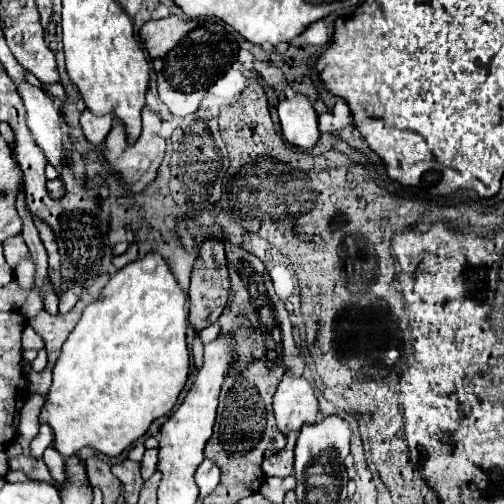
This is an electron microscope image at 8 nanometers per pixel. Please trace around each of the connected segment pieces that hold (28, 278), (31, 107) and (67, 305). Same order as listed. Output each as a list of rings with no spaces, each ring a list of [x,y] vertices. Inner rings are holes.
[[[32,259],[20,261],[20,265],[14,269],[14,279],[22,289],[32,289],[32,285],[34,285],[34,263],[32,263]]]
[[[24,83],[18,87],[18,93],[26,107],[26,123],[36,137],[38,147],[44,151],[48,163],[62,173],[64,169],[64,131],[62,131],[62,115],[56,109],[54,101],[44,95],[42,89]]]
[[[72,289],[62,291],[62,293],[60,293],[60,313],[68,313],[68,311],[74,307],[76,301],[78,301],[78,297],[74,295]]]

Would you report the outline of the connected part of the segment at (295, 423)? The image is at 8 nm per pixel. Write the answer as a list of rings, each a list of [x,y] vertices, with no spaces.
[[[284,375],[274,393],[274,415],[284,435],[300,431],[304,423],[316,423],[318,399],[314,387],[304,377]]]

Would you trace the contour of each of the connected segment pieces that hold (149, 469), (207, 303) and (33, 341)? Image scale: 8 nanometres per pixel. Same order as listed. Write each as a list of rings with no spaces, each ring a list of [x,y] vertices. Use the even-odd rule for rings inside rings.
[[[148,449],[142,459],[142,477],[144,479],[148,479],[156,471],[156,463],[158,463],[158,449]]]
[[[206,239],[200,245],[196,265],[192,271],[192,285],[190,285],[190,325],[194,329],[204,329],[218,321],[220,313],[226,307],[230,295],[230,279],[228,279],[228,267],[226,267],[226,253],[224,245],[216,239]]]
[[[30,325],[24,327],[24,333],[22,333],[22,347],[24,347],[24,349],[36,349],[36,351],[44,347],[44,341],[40,339],[40,335],[38,335]]]

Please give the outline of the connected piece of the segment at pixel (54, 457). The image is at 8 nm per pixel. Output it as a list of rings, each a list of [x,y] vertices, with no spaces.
[[[48,447],[44,451],[44,461],[46,461],[54,481],[60,484],[64,483],[66,481],[66,459],[54,447]]]

